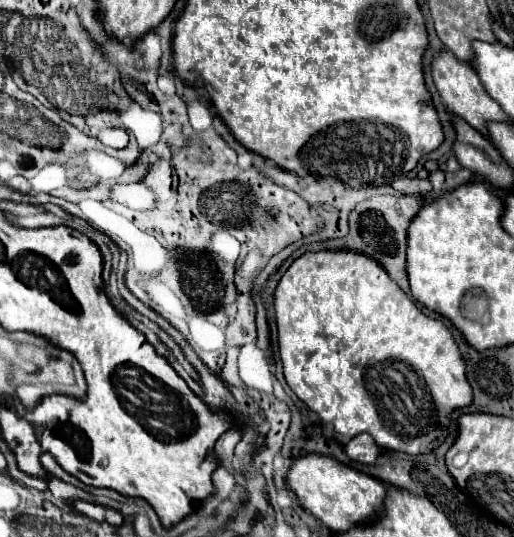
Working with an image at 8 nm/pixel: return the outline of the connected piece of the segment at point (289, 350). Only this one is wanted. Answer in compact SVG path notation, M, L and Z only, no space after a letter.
M308 251L300 255L280 277L276 289L274 289L274 315L276 315L276 327L278 327L278 345L280 345L280 361L284 367L284 377L290 389L314 411L324 419L326 423L332 423L336 433L354 437L360 433L370 433L374 441L392 451L402 451L408 455L418 453L430 453L438 445L432 445L436 441L444 441L448 431L454 429L452 423L452 411L470 405L472 403L472 387L466 379L466 367L458 353L458 347L454 343L452 333L446 329L446 325L438 319L430 319L424 315L412 299L374 263L372 259L366 259L366 255L354 255L354 251Z

